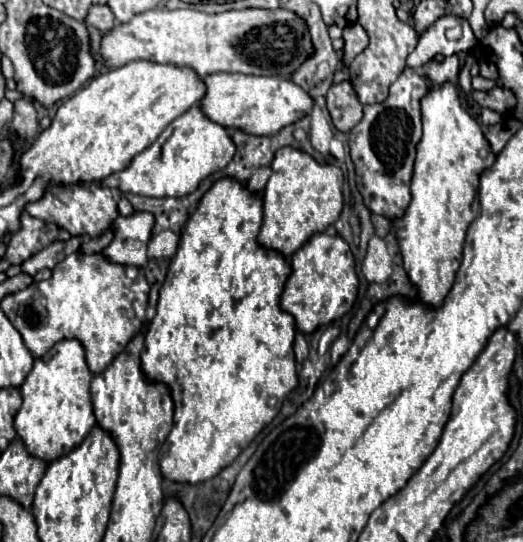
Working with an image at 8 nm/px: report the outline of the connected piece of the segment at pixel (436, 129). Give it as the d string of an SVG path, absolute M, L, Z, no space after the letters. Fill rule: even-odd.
M453 84L431 90L421 100L421 114L423 138L417 144L417 160L411 182L413 200L403 218L393 220L393 226L397 230L405 272L417 286L419 300L429 308L439 308L449 294L455 272L461 264L467 228L481 210L477 196L479 176L485 168L493 166L495 154L481 134L479 124L461 106Z

